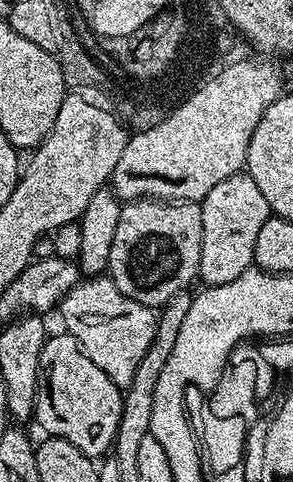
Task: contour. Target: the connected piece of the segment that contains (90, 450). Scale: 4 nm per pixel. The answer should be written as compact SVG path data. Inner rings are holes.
M66 331L52 332L48 336L47 341L41 347L41 359L39 360L39 378L37 379L37 387L35 388L35 411L33 421L36 421L44 430L42 431L48 437L60 437L69 443L73 443L73 447L77 447L77 451L81 451L86 457L92 459L103 459L112 452L115 436L117 435L117 427L121 423L121 411L123 410L123 393L120 386L113 383L113 379L109 379L109 375L105 375L105 371L101 371L101 367L97 367L97 363L93 363L93 359L89 359L89 355L85 355L85 351L77 343L77 339L72 337Z

